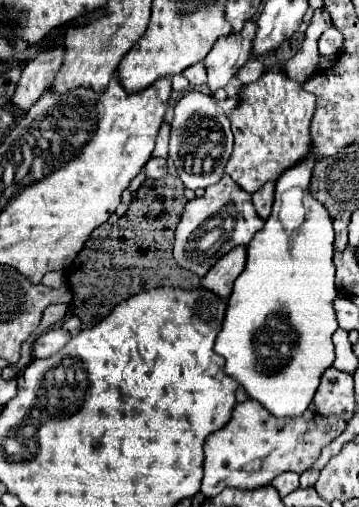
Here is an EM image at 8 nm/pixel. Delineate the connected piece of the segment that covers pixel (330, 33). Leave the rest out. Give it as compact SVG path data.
M329 27L319 39L319 53L323 57L331 57L333 61L341 53L341 47L343 47L343 33L335 27Z

